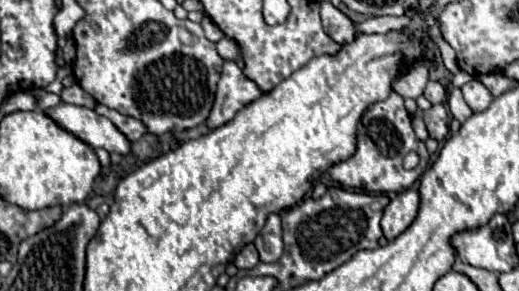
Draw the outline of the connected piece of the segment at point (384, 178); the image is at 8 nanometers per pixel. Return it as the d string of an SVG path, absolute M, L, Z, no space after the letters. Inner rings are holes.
M392 92L386 100L372 104L360 124L358 124L358 148L356 154L340 164L334 164L328 172L332 180L340 182L346 188L356 188L364 192L374 192L374 194L388 194L388 192L400 192L410 188L426 170L428 166L428 152L426 144L416 138L412 130L410 116L404 108L404 100L400 94ZM408 152L418 152L420 154L420 166L414 170L404 170L402 160Z

